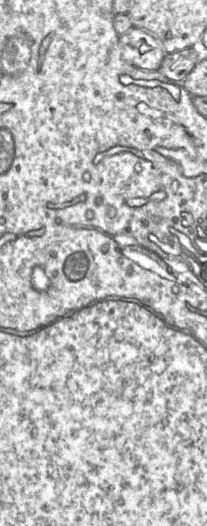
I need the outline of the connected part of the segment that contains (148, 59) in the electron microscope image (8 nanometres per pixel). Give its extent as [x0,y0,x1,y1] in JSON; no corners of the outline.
[120,26,168,70]

